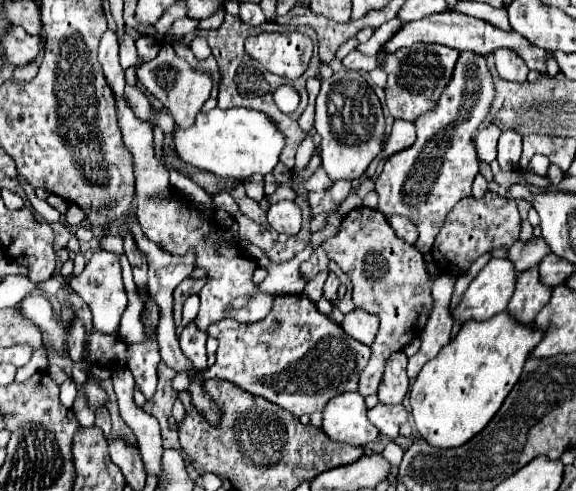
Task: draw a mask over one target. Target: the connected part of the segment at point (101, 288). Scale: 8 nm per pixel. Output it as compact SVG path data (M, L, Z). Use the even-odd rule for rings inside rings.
M95 251L91 261L87 263L85 271L77 279L69 281L69 285L91 307L95 331L99 331L103 335L113 335L117 331L121 315L127 307L127 293L125 293L125 287L121 281L121 267L119 267L117 255L109 253L109 251Z

